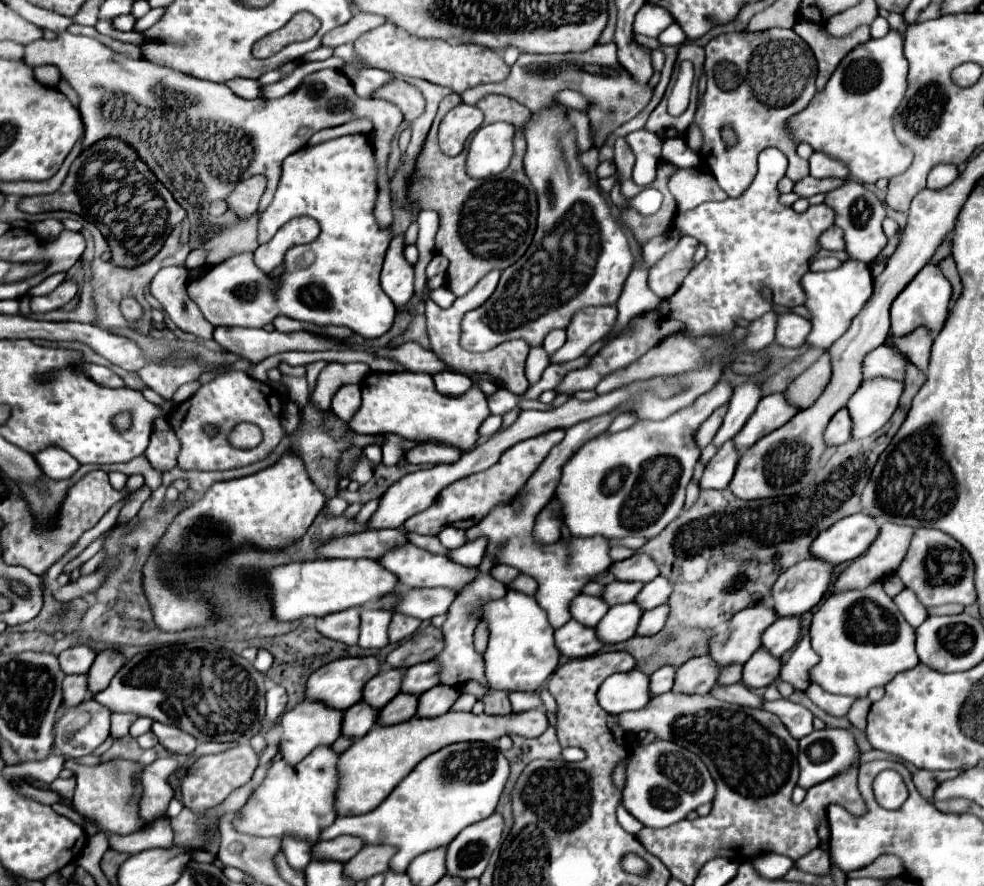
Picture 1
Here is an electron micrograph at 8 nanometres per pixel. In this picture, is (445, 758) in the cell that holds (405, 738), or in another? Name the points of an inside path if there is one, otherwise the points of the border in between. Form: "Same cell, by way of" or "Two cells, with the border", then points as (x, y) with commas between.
Two cells, with the border (371, 810), (377, 808), (391, 794), (395, 786), (403, 778), (406, 778), (409, 772), (429, 754), (459, 742), (479, 741), (497, 743)

